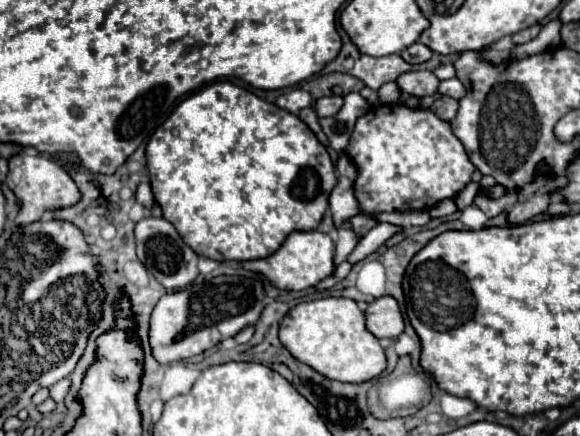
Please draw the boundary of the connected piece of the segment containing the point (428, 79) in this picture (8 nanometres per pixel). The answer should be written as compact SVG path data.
M427 70L407 72L407 74L401 74L397 78L399 88L405 90L407 94L413 94L413 96L431 96L431 94L435 94L439 82L441 80L433 72L427 72Z

